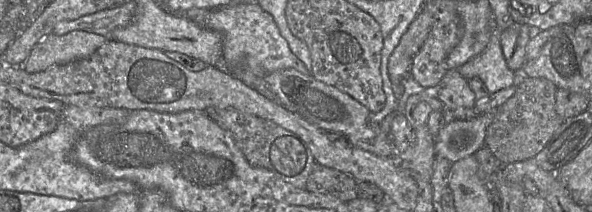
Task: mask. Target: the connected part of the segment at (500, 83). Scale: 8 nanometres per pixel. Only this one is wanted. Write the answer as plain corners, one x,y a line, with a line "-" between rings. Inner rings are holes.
495,29
485,50
457,68
467,80
480,78
489,94
508,88
514,83
515,74
507,66
502,53
500,32

